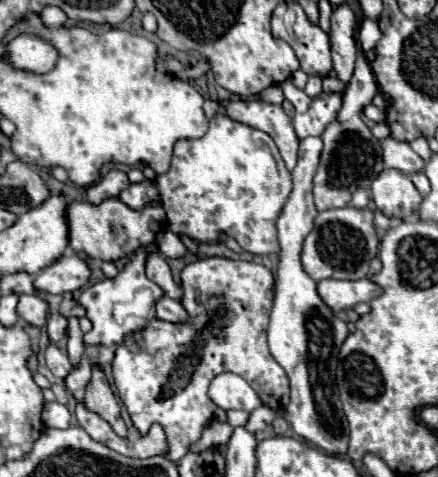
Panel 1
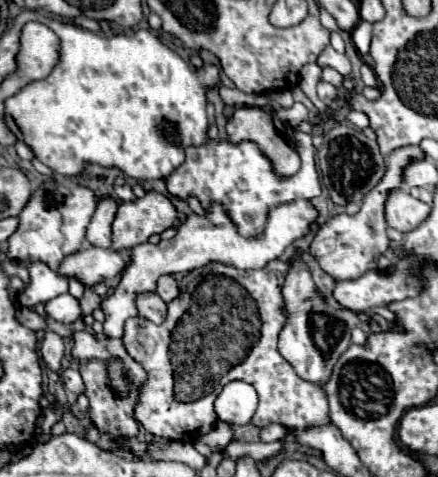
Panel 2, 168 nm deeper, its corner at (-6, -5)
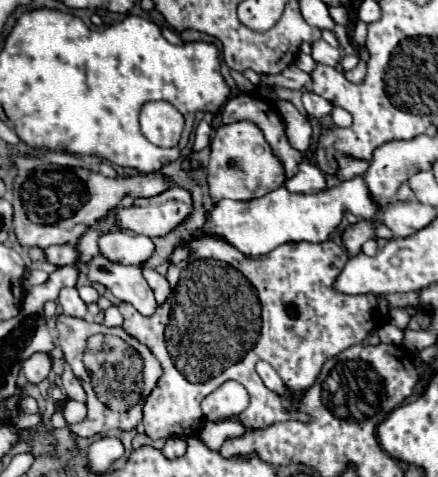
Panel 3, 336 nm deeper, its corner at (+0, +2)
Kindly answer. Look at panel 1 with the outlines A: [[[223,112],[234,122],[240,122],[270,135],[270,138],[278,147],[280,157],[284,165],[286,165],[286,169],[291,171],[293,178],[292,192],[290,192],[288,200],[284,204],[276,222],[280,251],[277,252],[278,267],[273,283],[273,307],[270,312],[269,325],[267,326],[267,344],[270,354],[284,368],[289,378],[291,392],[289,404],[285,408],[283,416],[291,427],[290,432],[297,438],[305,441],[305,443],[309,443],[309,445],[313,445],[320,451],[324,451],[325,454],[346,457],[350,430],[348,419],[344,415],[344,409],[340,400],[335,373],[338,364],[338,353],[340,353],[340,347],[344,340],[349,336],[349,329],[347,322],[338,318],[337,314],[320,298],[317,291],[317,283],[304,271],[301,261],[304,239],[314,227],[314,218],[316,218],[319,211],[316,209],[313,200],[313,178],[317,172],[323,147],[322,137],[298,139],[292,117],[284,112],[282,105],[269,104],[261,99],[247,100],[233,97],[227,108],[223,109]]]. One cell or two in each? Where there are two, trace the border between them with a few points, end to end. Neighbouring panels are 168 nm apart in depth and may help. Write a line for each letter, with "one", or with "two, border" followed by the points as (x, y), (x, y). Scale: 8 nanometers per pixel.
A: two, border (299, 139), (296, 163), (291, 171)

